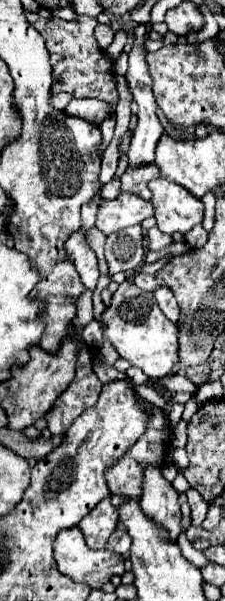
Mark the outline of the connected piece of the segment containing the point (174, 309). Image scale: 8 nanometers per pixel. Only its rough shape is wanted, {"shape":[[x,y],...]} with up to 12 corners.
{"shape":[[167,285],[153,291],[165,317],[177,323],[179,305]]}

